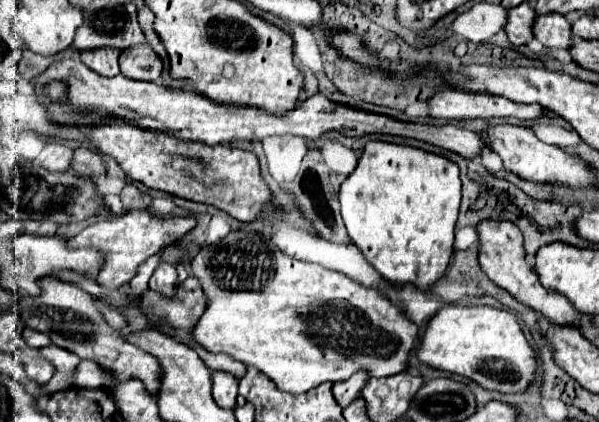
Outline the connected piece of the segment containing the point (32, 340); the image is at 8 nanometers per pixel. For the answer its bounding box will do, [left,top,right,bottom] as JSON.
[23,327,51,349]

